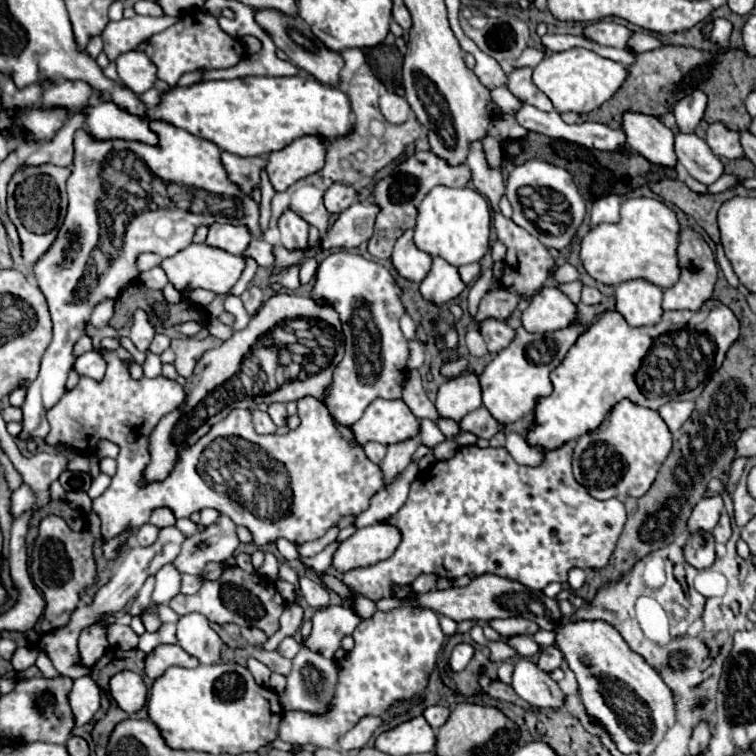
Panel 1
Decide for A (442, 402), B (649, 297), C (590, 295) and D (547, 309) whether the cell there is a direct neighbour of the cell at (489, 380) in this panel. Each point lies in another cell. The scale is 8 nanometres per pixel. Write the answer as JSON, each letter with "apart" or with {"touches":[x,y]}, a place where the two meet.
{"A":{"touches":[481,389]},"B":{"touches":[615,300]},"C":{"touches":[594,303]},"D":{"touches":[552,330]}}

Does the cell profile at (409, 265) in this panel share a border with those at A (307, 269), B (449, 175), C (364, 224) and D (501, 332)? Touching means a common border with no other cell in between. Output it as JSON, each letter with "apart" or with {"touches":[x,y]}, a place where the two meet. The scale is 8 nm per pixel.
{"A":"apart","B":{"touches":[398,238]},"C":"apart","D":"apart"}

